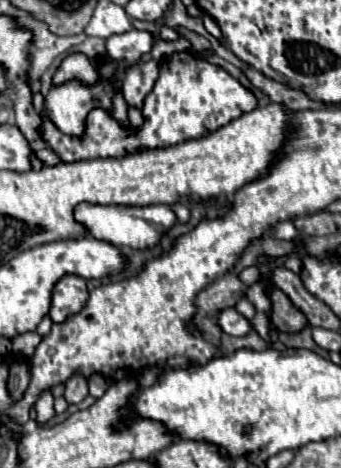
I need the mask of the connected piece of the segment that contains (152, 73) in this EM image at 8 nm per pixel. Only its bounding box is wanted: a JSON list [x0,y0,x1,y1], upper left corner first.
[122,59,158,109]

